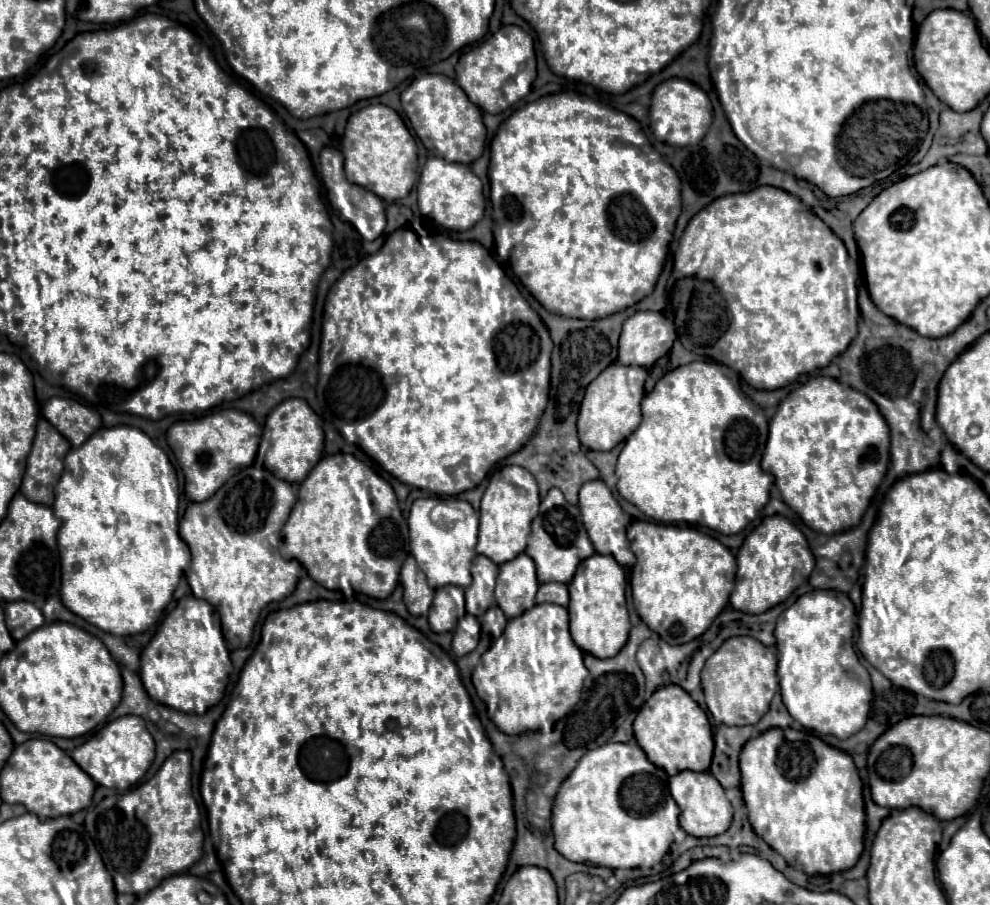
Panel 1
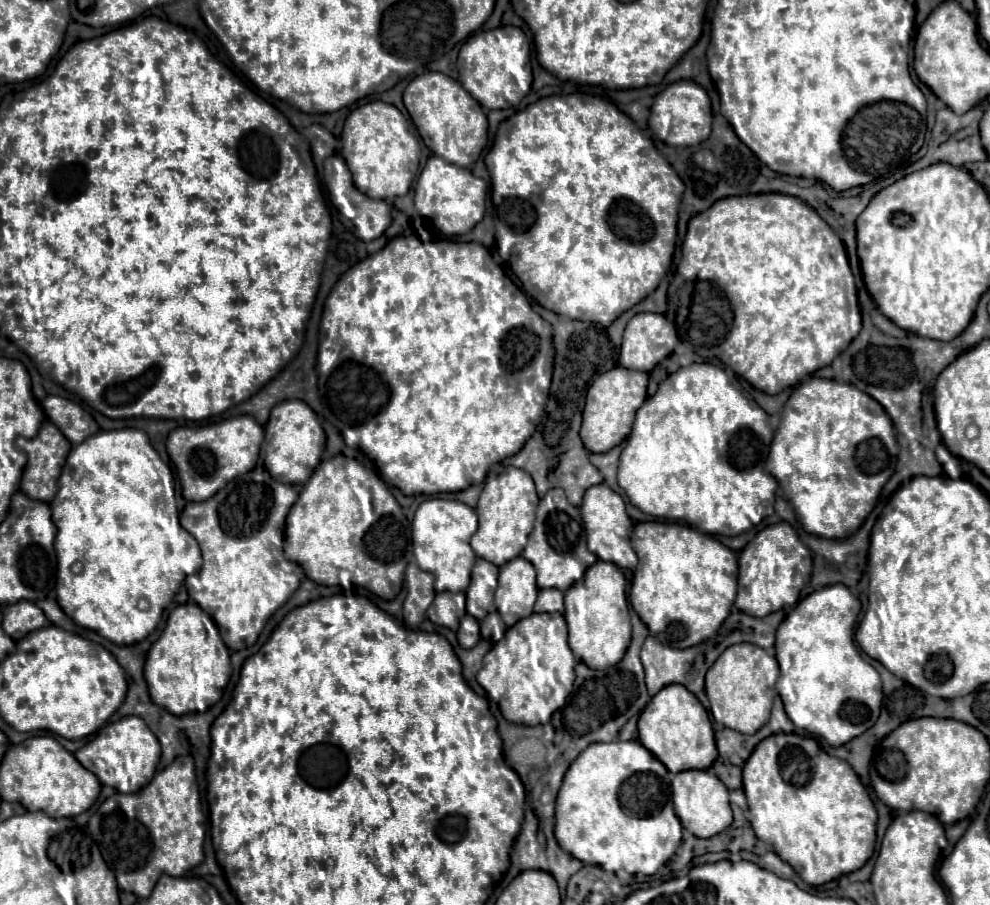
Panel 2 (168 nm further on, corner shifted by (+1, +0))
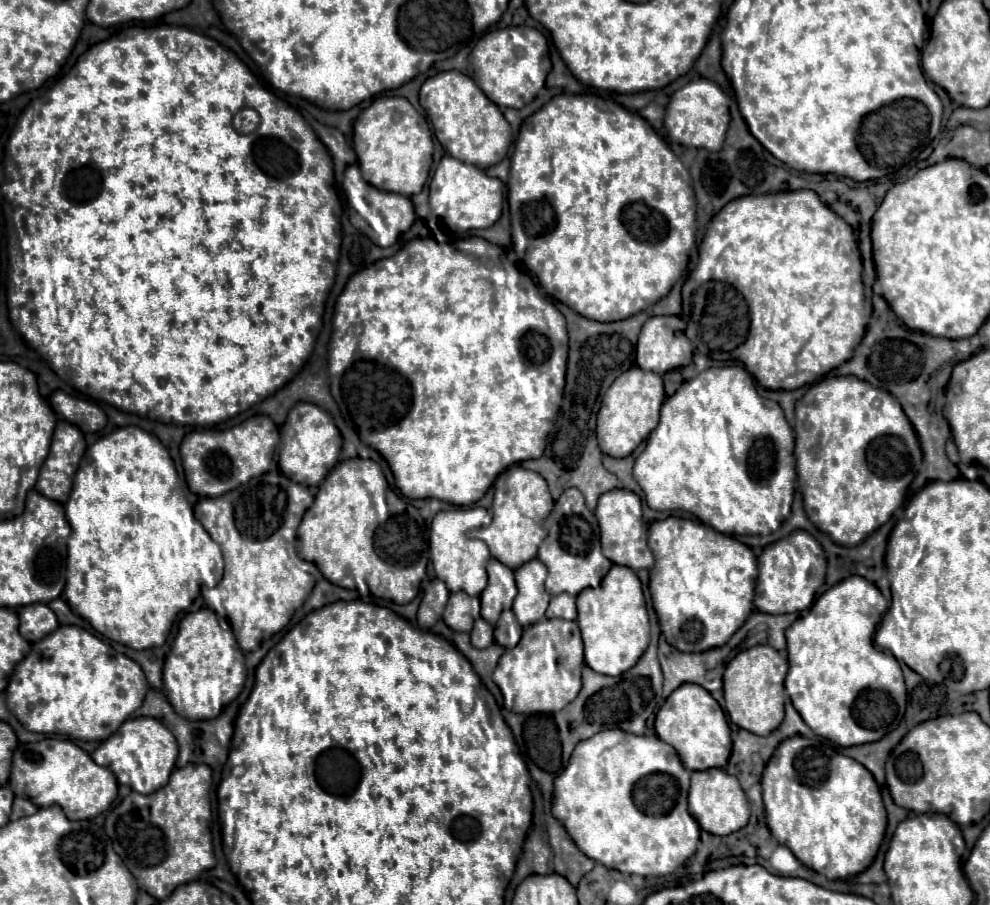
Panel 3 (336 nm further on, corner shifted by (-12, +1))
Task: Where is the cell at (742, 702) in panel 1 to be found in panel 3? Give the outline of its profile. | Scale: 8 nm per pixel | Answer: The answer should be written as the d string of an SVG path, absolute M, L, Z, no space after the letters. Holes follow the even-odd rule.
M768 644L752 646L740 652L724 672L724 700L730 720L758 736L768 736L784 718L784 678L788 660Z

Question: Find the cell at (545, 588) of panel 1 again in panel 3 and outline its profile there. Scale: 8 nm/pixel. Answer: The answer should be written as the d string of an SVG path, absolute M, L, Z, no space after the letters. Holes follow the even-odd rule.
M558 594L550 600L550 606L546 610L546 618L564 618L564 620L576 620L576 598L570 594Z

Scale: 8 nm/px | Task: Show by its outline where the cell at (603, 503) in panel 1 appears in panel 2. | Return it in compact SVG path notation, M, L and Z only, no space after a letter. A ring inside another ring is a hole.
M605 483L589 487L583 497L581 517L585 523L587 547L591 553L595 553L601 561L615 563L617 567L623 567L623 569L633 569L637 565L637 555L631 549L631 541L629 541L633 521L625 511L625 501L615 491L611 491Z

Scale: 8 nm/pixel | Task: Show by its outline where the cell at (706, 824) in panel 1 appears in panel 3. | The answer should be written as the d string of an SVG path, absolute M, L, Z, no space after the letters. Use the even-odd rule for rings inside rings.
M720 768L692 772L688 812L698 820L702 830L716 834L716 836L726 836L726 834L732 834L732 832L744 828L750 818L750 806L748 806L748 800L746 800L746 794L744 794L740 782L736 782L736 778L732 778L730 774L726 774Z

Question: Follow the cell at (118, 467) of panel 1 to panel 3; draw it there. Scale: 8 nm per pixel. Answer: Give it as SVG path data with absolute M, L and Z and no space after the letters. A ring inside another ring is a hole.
M126 426L116 428L114 432L96 440L84 454L80 468L74 476L74 486L72 486L72 494L68 498L68 502L62 505L64 508L64 516L72 532L68 536L66 548L68 548L68 580L66 580L66 588L64 588L64 596L66 602L70 604L72 612L82 616L84 620L88 620L94 630L98 630L102 636L120 642L124 646L130 646L134 650L146 650L146 648L156 648L162 646L166 642L166 636L174 624L174 620L178 618L180 612L188 610L190 604L196 600L196 596L200 594L201 586L205 580L211 580L211 587L214 587L221 580L224 572L224 558L222 552L216 542L210 538L210 534L204 530L204 526L194 518L193 507L187 499L188 487L179 486L180 478L176 474L174 462L168 454L168 450L162 446L162 442L152 436L151 433L138 428L138 426Z

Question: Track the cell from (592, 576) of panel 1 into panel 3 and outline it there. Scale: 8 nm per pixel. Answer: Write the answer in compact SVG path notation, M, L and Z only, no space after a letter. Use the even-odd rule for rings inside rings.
M614 564L598 588L580 592L578 626L584 640L584 660L594 672L618 676L630 670L640 660L650 642L648 610L636 572Z

